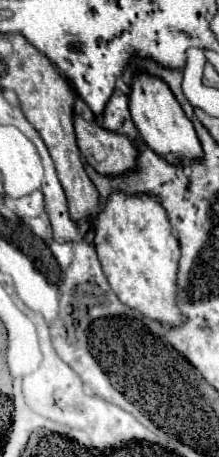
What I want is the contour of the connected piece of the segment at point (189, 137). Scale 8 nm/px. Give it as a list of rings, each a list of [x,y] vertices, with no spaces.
[[[138,73],[132,81],[132,93],[130,93],[130,113],[134,119],[136,129],[140,131],[140,137],[144,143],[164,157],[170,165],[182,165],[184,161],[200,161],[202,159],[202,145],[196,137],[194,125],[184,115],[182,107],[170,93],[168,85],[160,81],[158,77],[148,77]]]

